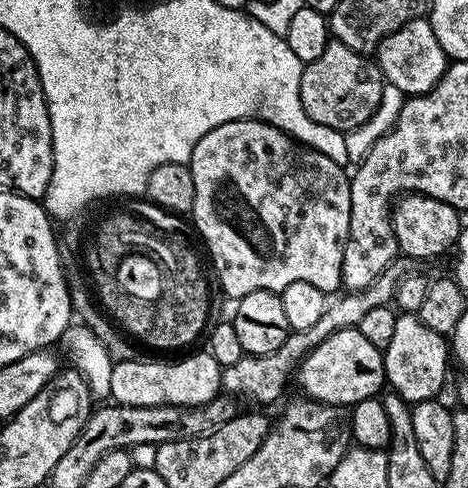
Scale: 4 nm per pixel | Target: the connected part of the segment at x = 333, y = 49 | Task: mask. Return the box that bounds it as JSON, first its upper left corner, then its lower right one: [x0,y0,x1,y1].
[301,41,385,133]

